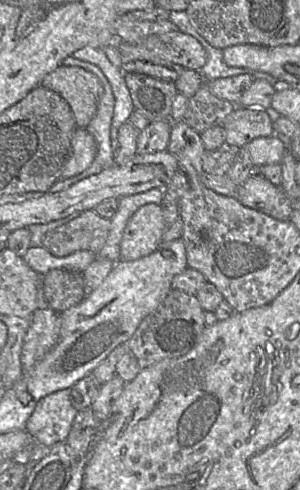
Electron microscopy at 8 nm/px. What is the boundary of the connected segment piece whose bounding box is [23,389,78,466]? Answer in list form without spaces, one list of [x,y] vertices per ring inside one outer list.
[[[58,390],[38,401],[26,423],[33,439],[33,445],[23,453],[28,466],[41,460],[53,444],[66,441],[78,412],[71,404],[70,392]]]

